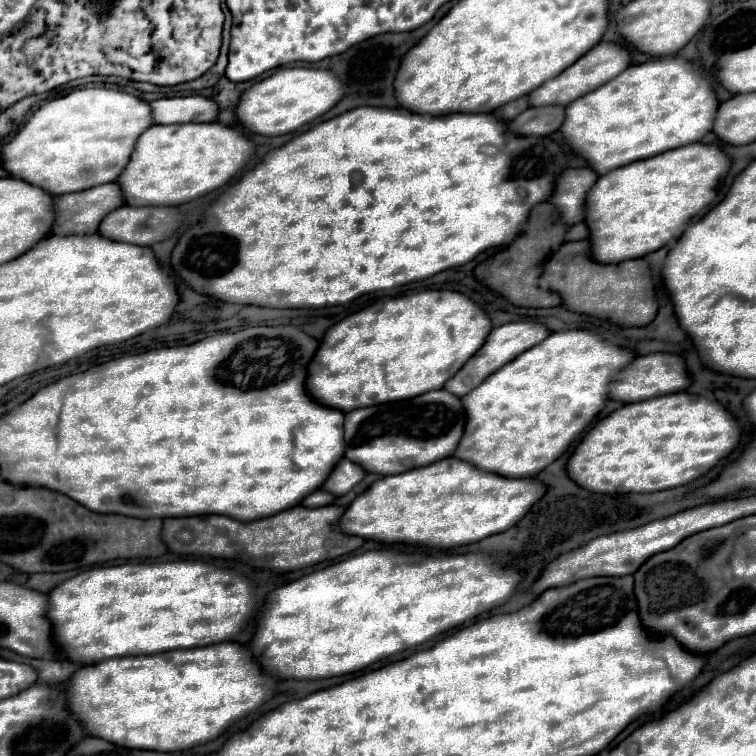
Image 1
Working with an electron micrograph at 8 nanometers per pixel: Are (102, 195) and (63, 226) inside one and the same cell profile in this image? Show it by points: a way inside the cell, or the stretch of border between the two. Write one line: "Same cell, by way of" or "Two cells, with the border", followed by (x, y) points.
Same cell, by way of (81, 205), (63, 224)

